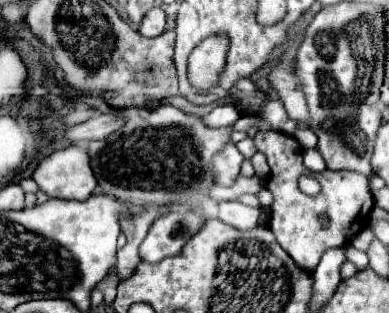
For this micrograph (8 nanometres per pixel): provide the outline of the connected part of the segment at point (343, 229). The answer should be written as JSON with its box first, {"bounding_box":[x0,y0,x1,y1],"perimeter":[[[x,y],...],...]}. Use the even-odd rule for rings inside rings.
{"bounding_box":[253,133,373,271],"perimeter":[[[265,133],[253,137],[255,147],[267,157],[271,167],[267,189],[273,193],[275,201],[271,205],[271,221],[269,229],[273,231],[279,245],[293,257],[295,263],[305,271],[313,271],[321,261],[321,255],[329,247],[341,247],[349,243],[359,231],[365,229],[369,211],[373,207],[373,195],[369,191],[369,181],[365,175],[357,171],[321,171],[313,173],[313,177],[321,183],[321,193],[317,197],[309,197],[299,191],[297,179],[303,173],[309,173],[303,165],[303,147],[295,137],[283,133]],[[319,215],[329,215],[329,225],[323,227],[319,223]],[[361,215],[359,219],[355,219]]]}

